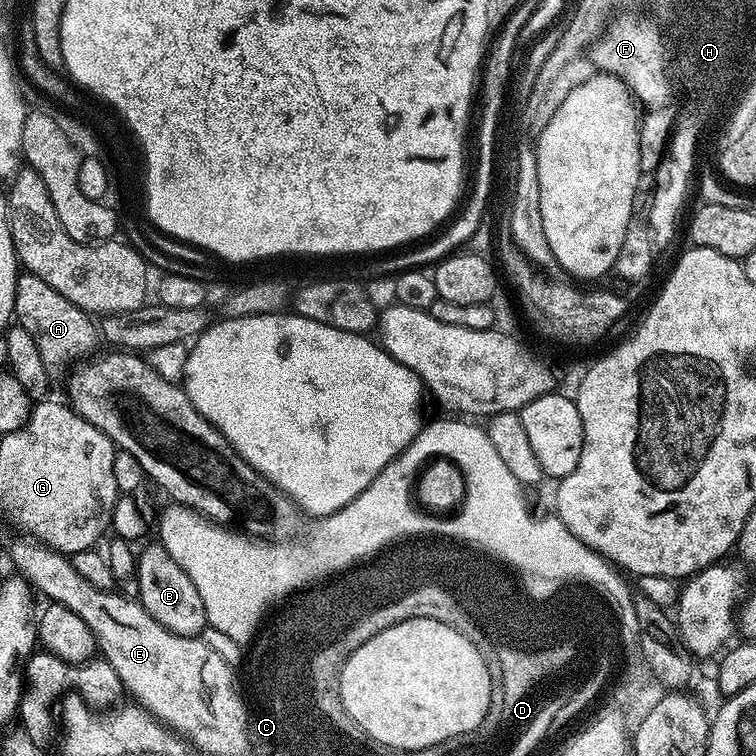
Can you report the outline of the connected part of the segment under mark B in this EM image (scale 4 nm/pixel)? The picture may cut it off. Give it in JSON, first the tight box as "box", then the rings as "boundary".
{"box":[136,542,208,637],"boundary":[[[153,542],[141,554],[140,561],[136,564],[136,584],[140,587],[138,603],[144,607],[146,614],[150,614],[150,618],[154,618],[154,622],[158,622],[166,630],[179,636],[199,637],[208,627],[206,606],[202,604],[194,582],[190,582],[186,570],[182,570],[182,566],[178,566],[178,562],[170,558],[163,544]]]}

